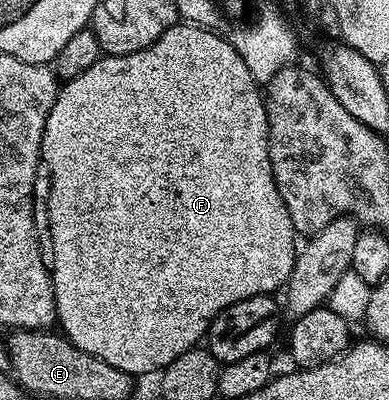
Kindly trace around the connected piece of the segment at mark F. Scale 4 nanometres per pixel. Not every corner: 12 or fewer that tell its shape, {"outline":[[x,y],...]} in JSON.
{"outline":[[179,21],[44,125],[57,326],[141,377],[285,288],[260,84]]}

